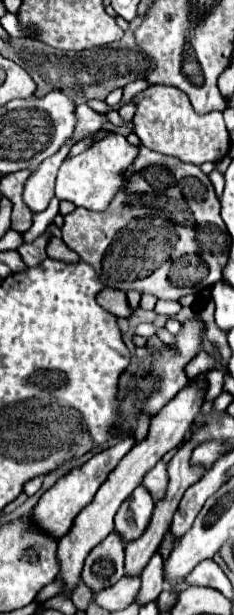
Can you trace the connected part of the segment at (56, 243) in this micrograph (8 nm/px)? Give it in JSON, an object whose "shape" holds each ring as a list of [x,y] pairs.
{"shape":[[[54,236],[47,243],[46,252],[51,259],[61,259],[61,261],[67,261],[67,263],[76,263],[80,260],[80,257],[77,257],[62,239]]]}

